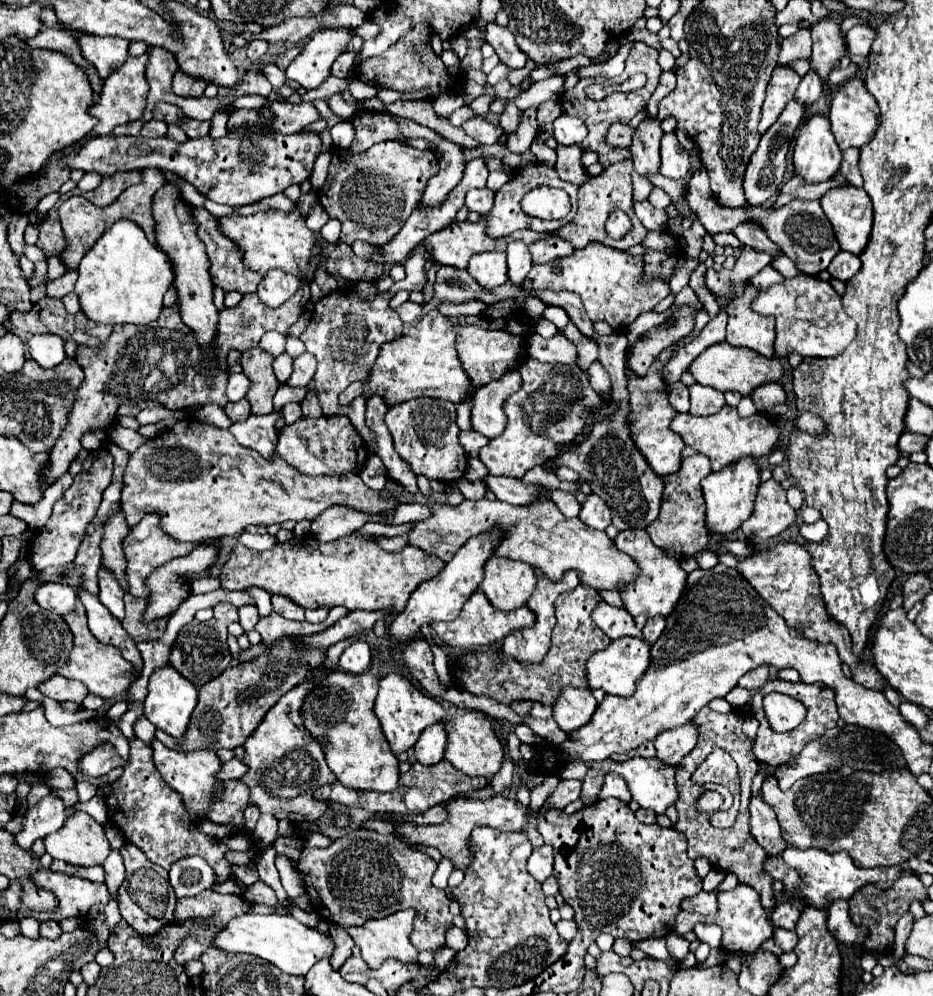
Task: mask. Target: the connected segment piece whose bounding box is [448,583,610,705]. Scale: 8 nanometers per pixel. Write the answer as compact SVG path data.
M580 583L576 589L560 593L554 609L556 609L556 625L552 629L552 645L542 663L524 665L518 663L514 657L500 655L500 649L490 649L482 653L464 653L454 659L454 655L448 655L448 665L452 667L454 683L462 691L468 691L472 695L484 695L498 703L510 705L518 699L530 699L542 705L552 705L556 701L556 695L562 687L582 687L588 689L584 679L584 667L586 661L592 657L594 651L600 651L608 647L610 637L592 621L592 611L600 603L600 595L596 589L588 587L586 583Z

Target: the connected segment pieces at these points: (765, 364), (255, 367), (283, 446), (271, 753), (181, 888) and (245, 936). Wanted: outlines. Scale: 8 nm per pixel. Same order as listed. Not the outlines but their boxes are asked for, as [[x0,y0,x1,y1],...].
[[688,341,782,395],[240,347,280,415],[276,415,368,477],[240,643,342,823],[168,857,216,899],[212,913,334,975]]

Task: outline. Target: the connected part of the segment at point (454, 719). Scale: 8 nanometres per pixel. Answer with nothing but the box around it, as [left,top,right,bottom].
[444,711,504,779]

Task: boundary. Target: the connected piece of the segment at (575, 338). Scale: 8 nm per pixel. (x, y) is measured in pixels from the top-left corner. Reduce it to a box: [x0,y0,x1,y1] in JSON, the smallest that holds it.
[560,323,598,371]

